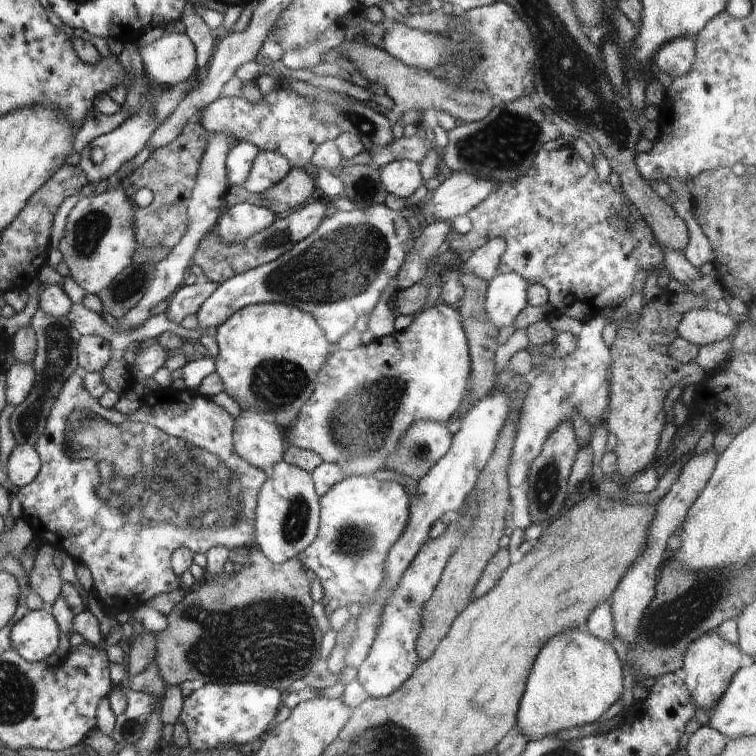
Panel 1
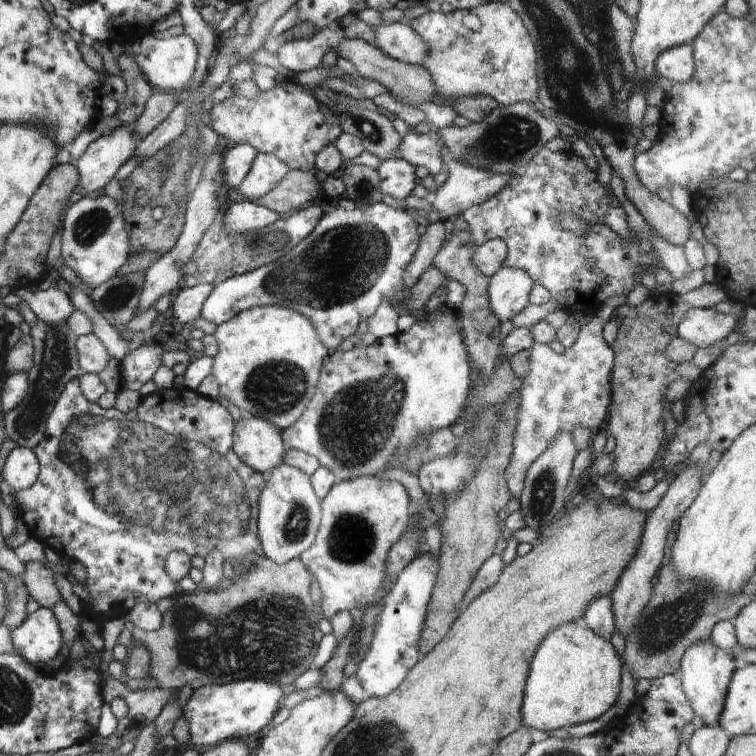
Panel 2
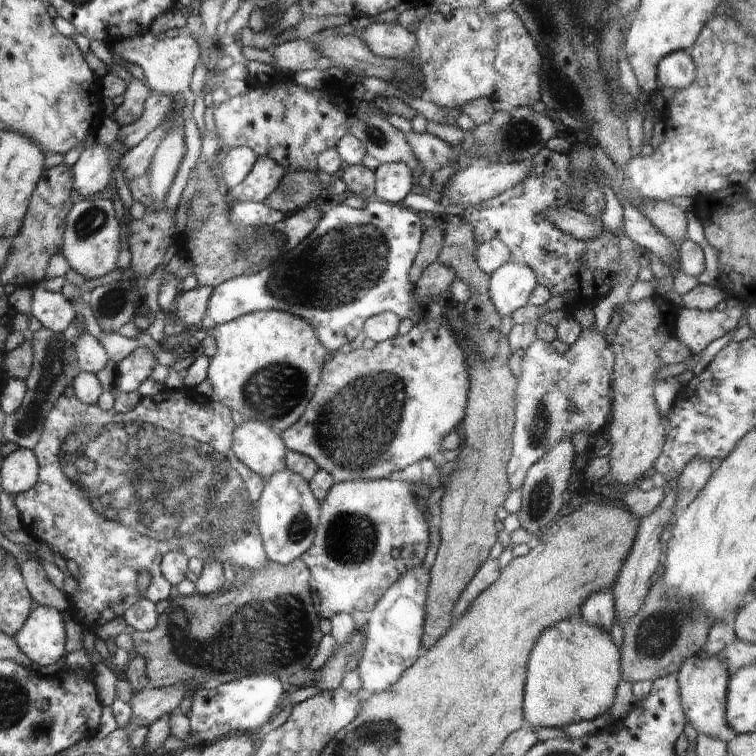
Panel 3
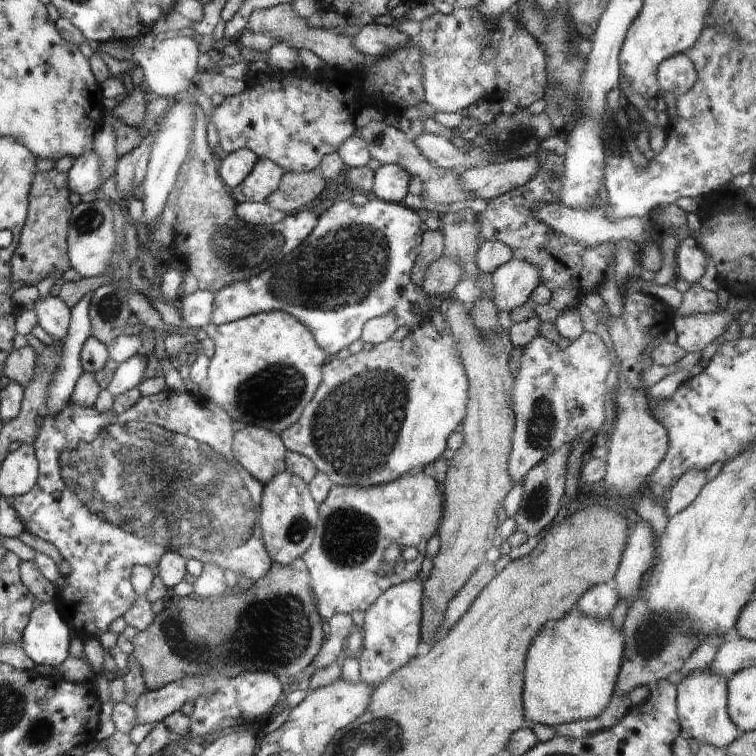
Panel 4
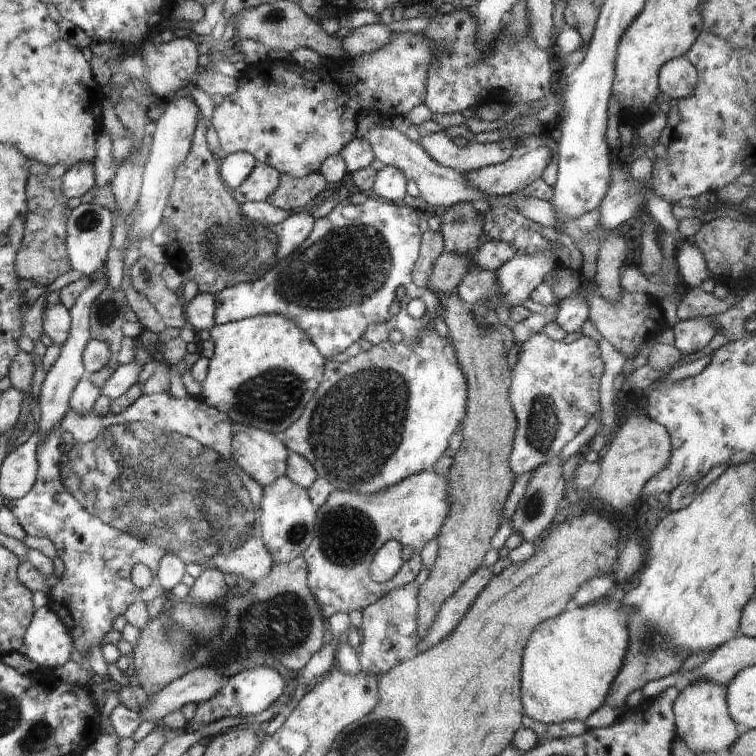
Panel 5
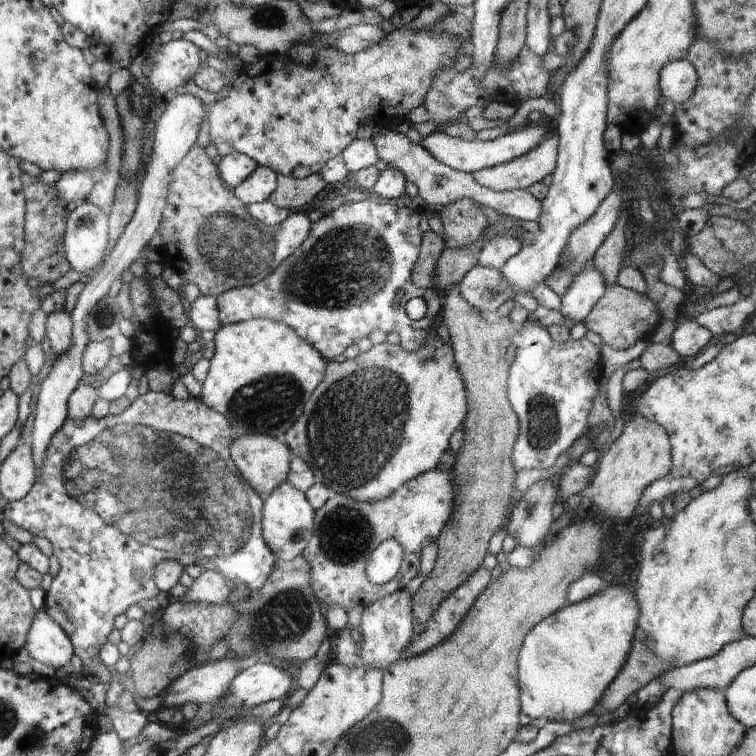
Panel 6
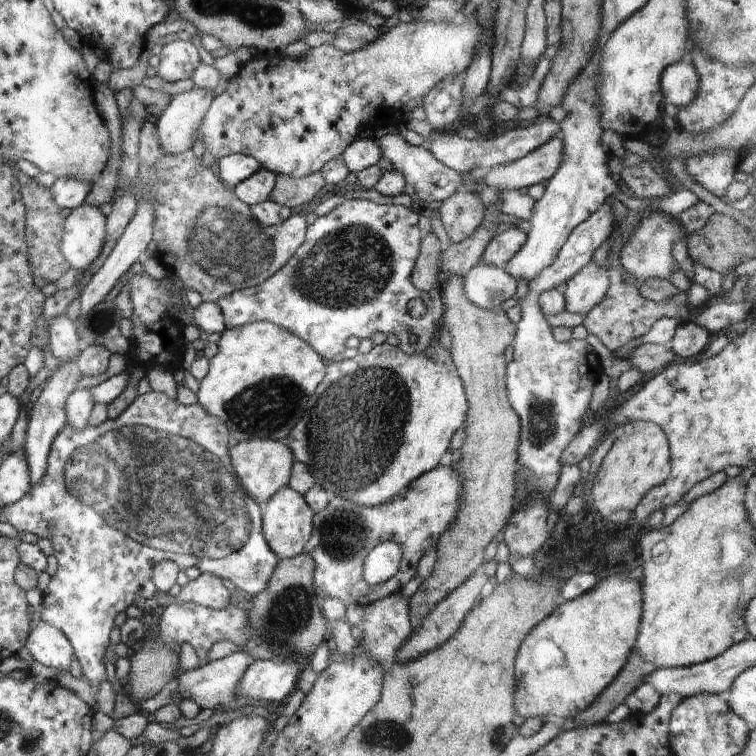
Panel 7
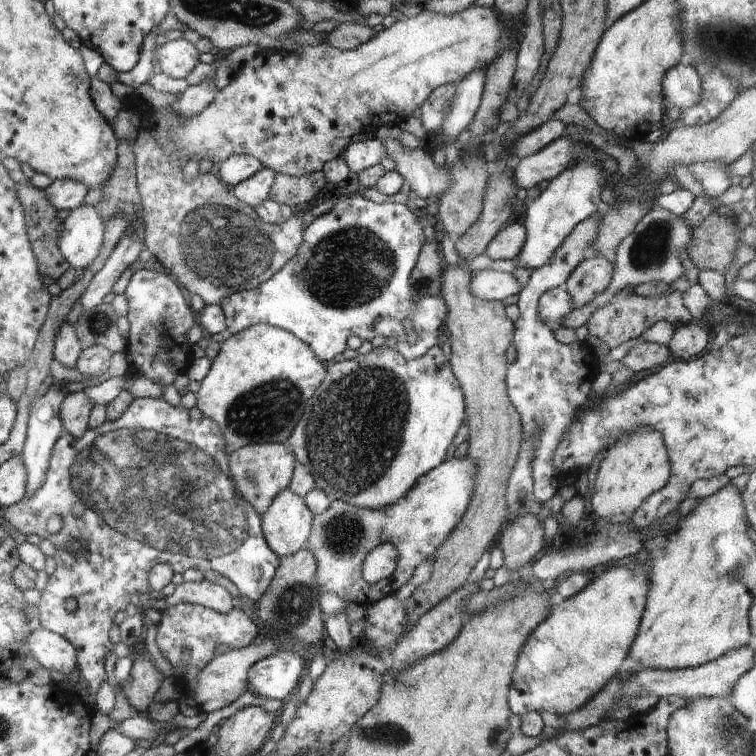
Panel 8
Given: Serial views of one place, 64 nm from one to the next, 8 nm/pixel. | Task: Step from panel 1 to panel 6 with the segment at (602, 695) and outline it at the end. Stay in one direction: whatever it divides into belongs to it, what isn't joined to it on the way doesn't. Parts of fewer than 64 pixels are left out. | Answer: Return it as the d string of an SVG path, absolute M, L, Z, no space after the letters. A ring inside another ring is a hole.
M608 584L605 590L578 604L566 604L554 614L541 620L523 640L518 655L518 682L521 712L533 719L568 721L582 718L598 704L609 684L624 666L633 636L637 630L639 606L635 602L633 586Z

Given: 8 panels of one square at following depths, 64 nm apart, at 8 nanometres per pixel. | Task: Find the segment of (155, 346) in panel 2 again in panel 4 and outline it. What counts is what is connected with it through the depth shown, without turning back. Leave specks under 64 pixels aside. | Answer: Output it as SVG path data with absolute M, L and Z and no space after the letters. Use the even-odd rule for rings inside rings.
M137 352L118 365L110 384L107 386L110 394L113 394L113 396L124 394L124 392L136 388L143 381L142 378L144 378L144 372L146 372L149 361L146 355Z

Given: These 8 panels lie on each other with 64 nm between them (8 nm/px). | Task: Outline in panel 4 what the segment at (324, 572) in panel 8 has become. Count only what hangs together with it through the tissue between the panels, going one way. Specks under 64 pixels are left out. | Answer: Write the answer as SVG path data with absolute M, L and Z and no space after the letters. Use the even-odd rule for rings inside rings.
M414 467L413 470L410 470L408 474L404 474L404 476L400 476L393 481L387 482L386 484L377 484L370 485L365 487L359 486L350 486L350 485L334 485L330 492L327 494L327 497L323 500L322 504L318 505L318 522L315 526L315 533L311 542L311 546L308 547L308 550L304 552L301 556L301 559L305 562L309 572L309 585L311 591L313 592L313 596L318 598L318 609L319 615L324 621L329 621L332 616L336 613L348 613L352 614L352 612L356 611L367 611L376 600L378 600L379 595L381 595L385 590L388 590L391 586L400 584L401 582L410 580L414 578L421 570L421 564L424 562L426 545L428 539L436 534L436 530L438 528L438 521L440 522L441 516L443 513L443 498L442 498L442 485L440 484L440 480L437 480L433 477L433 475L428 475L424 472L424 470L420 467ZM390 545L398 545L402 552L408 548L408 546L415 546L419 552L419 555L416 559L411 562L405 561L400 556L400 560L393 566L393 570L390 573L378 573L379 565L381 564L381 559L383 558L383 554L385 550Z

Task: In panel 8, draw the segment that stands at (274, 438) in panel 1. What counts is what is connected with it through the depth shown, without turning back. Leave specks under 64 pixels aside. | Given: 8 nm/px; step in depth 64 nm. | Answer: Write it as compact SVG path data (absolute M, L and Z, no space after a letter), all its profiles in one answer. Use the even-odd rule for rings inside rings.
M252 443L231 452L228 462L240 498L246 499L261 515L277 494L289 488L297 460L283 443Z

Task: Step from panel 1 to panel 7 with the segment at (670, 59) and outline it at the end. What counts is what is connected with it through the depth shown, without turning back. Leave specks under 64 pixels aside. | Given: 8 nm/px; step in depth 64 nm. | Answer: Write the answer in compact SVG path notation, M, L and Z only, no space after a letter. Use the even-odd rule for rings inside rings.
M684 60L669 64L661 74L664 103L680 108L690 104L698 92L699 74L692 63Z

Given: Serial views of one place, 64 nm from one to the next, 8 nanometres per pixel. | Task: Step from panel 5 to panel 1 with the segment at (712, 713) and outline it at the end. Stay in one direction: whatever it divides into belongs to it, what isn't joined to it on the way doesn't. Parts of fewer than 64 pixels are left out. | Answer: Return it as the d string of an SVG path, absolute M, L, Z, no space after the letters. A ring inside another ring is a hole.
M716 632L703 634L688 645L682 669L685 672L685 685L695 706L701 706L708 713L711 712L728 688L733 676L742 668L742 654L739 647L726 642Z

